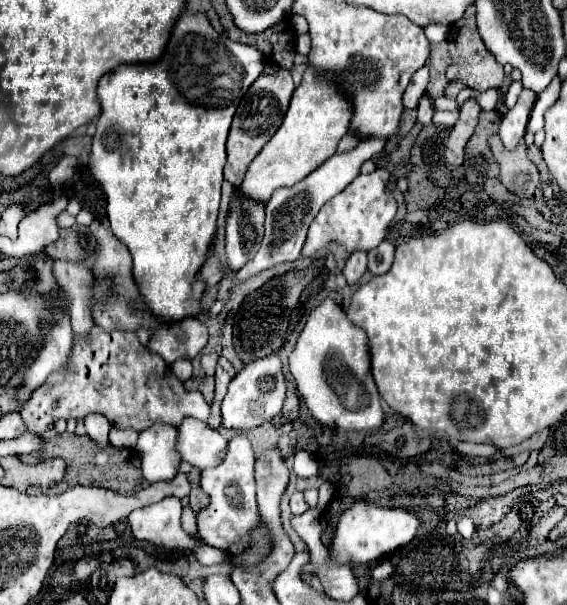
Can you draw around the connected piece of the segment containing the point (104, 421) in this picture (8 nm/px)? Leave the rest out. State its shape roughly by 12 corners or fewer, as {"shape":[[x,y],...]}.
{"shape":[[104,414],[84,418],[86,434],[100,446],[108,444],[110,422]]}

